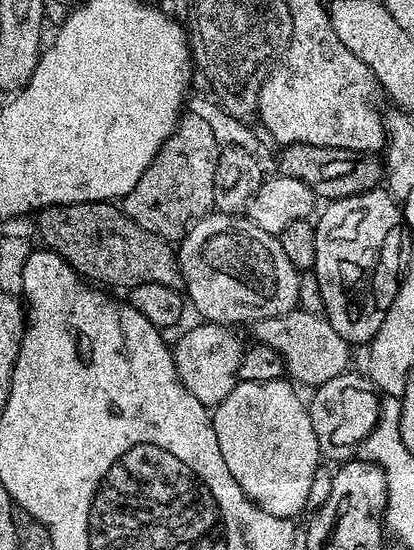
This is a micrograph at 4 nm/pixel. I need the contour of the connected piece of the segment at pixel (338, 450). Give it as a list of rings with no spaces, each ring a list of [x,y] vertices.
[[[349,370],[338,378],[330,378],[330,382],[315,389],[312,400],[307,401],[310,426],[314,426],[314,438],[318,438],[320,454],[325,461],[353,459],[359,453],[360,443],[368,437],[370,430],[374,430],[380,413],[381,397],[371,387],[363,388],[365,377],[355,376],[354,372]]]

